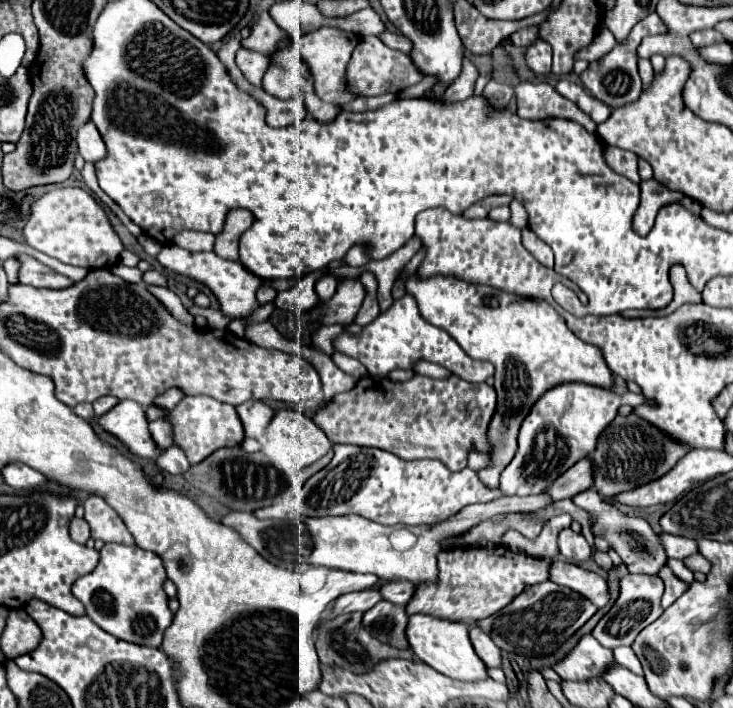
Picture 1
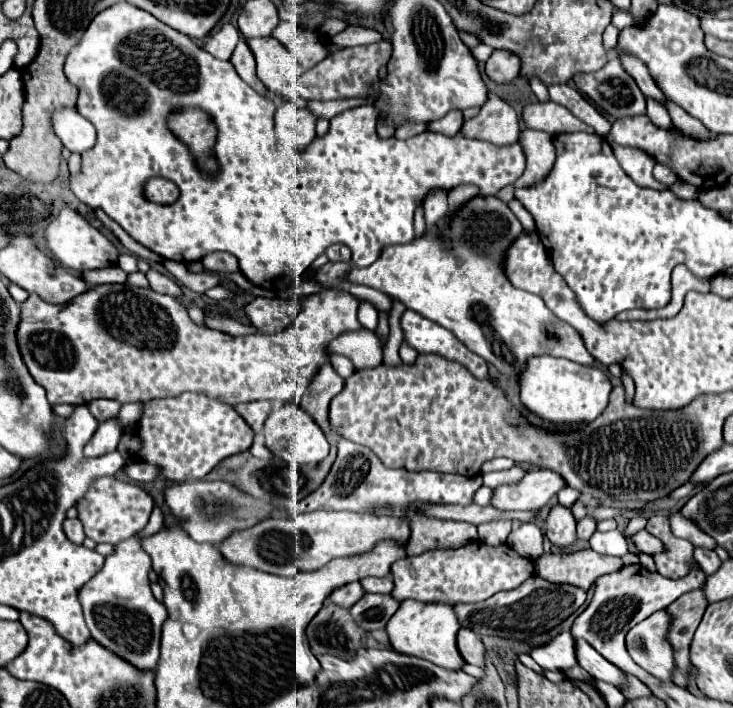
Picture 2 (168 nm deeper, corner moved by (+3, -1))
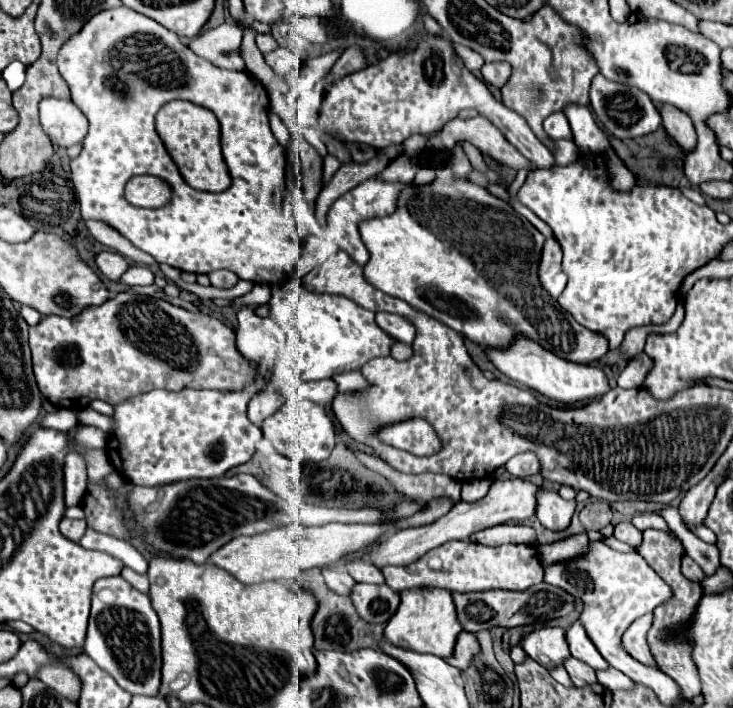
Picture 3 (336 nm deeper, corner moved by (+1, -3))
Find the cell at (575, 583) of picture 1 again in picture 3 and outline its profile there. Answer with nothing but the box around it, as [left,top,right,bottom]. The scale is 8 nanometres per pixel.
[538,533,588,565]

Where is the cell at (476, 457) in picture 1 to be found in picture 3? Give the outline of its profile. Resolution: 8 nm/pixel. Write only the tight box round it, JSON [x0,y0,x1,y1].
[506,453,540,477]

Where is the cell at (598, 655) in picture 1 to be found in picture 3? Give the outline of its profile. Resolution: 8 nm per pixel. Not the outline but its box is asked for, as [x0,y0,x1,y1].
[520,627,570,669]

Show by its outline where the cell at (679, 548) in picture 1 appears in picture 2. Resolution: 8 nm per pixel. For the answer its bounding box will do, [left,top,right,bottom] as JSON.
[632,529,664,555]

